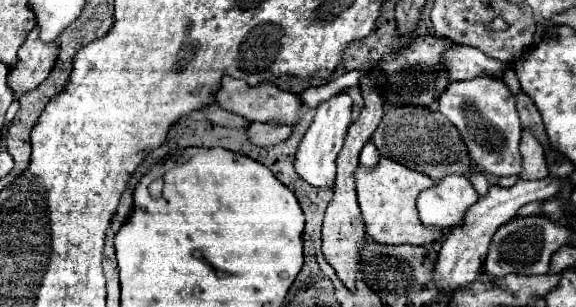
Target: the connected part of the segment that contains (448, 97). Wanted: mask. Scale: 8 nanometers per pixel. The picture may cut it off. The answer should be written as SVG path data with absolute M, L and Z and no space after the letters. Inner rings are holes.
M474 78L468 82L452 82L438 100L440 112L458 128L468 154L482 172L494 176L520 174L520 122L516 114L516 102L508 86L494 78Z

